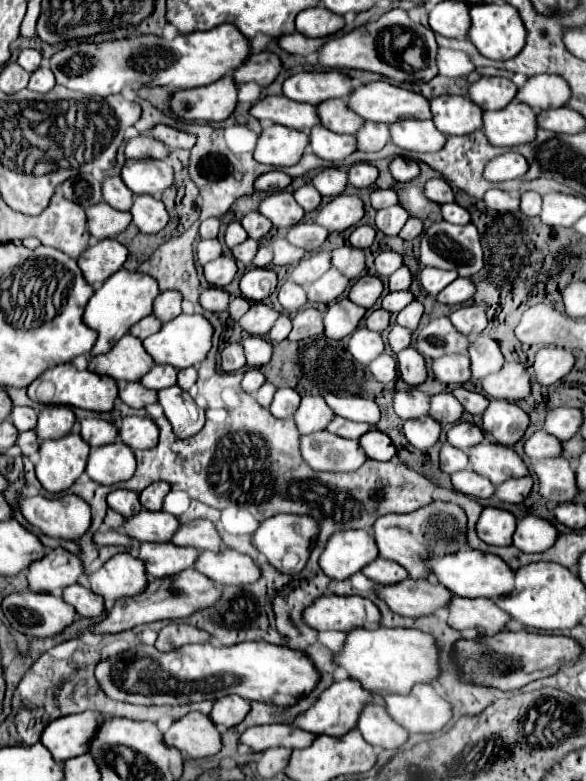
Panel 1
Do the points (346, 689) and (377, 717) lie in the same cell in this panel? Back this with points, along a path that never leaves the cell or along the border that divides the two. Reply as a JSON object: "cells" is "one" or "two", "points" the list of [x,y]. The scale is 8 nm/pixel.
{"cells":"two","points":[[356,727],[358,713],[362,710],[362,707],[364,705],[368,704],[368,701],[373,701],[374,703],[384,705]]}

